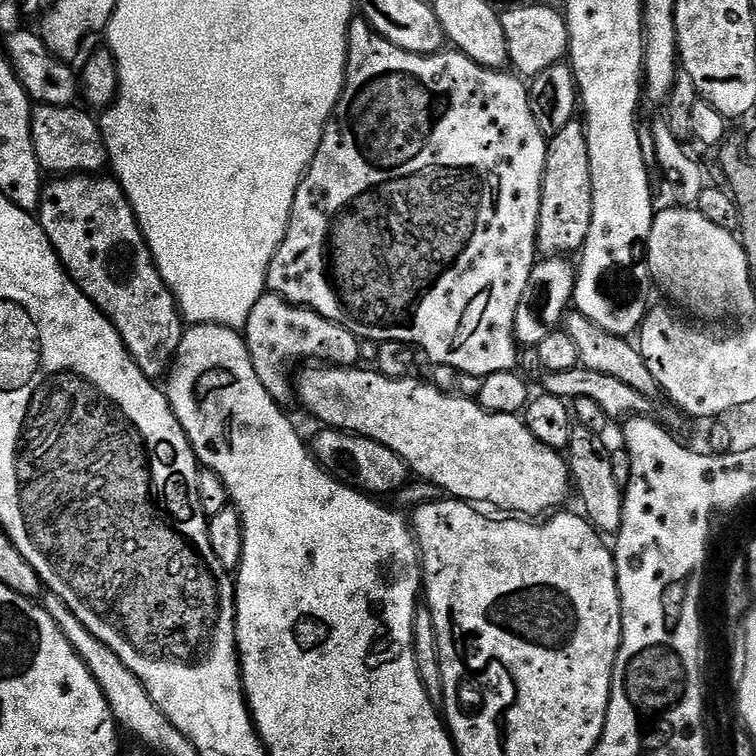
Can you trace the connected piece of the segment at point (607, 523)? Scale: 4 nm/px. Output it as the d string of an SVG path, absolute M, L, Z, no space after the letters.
M579 426L573 427L570 442L566 449L568 474L571 487L580 495L583 515L597 532L605 537L615 537L622 526L622 510L624 509L624 493L614 478L613 457L602 446L599 432L591 432Z

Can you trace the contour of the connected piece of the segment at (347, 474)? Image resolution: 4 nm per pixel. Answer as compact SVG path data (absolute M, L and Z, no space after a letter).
M320 430L316 441L311 441L310 447L324 471L329 472L338 480L343 480L345 484L359 488L361 492L388 498L409 483L408 463L398 458L398 454L390 450L390 446L382 446L382 442L374 442L365 436L353 436L350 432Z

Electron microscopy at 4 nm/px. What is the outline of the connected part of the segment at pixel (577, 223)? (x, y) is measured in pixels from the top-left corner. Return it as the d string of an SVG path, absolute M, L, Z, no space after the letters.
M575 119L548 140L542 202L538 214L537 249L548 258L568 258L573 255L571 252L579 253L586 242L586 234L590 234L591 213L590 154L584 125Z

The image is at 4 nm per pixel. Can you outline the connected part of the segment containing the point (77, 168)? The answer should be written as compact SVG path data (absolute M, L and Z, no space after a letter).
M37 104L33 107L30 134L34 142L34 154L45 173L52 172L48 174L59 178L81 174L100 174L109 167L108 151L100 133L99 123L95 119L91 120L87 114L89 115L80 106L59 108Z

